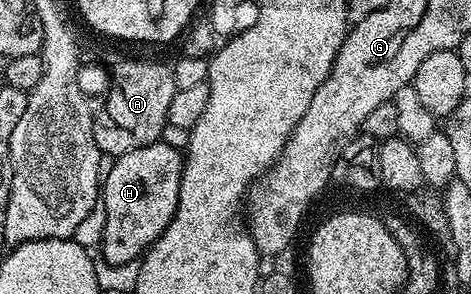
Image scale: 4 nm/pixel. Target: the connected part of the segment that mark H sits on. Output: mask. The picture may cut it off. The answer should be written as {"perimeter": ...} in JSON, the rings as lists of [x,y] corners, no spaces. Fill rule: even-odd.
{"perimeter":[[[160,140],[118,155],[108,170],[106,167],[101,178],[101,203],[105,210],[102,261],[109,265],[134,263],[169,228],[179,203],[183,159],[177,148],[169,148]]]}

